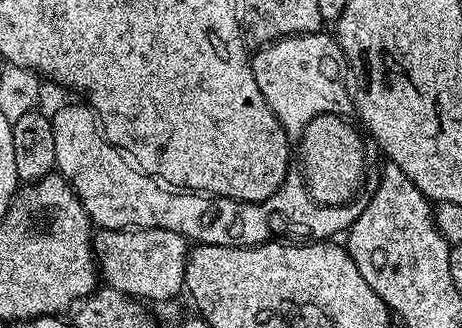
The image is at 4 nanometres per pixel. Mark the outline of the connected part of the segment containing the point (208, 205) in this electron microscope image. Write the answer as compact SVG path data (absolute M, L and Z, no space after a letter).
M87 103L68 104L50 119L54 130L54 154L56 155L55 171L67 180L82 202L86 214L92 219L97 229L102 228L161 228L174 230L174 234L182 234L185 240L196 244L213 244L214 246L234 246L235 248L252 248L260 244L264 234L258 234L258 224L234 224L234 206L232 200L225 196L209 196L187 190L173 190L161 181L145 176L130 163L120 149L108 143L96 118L96 113Z

